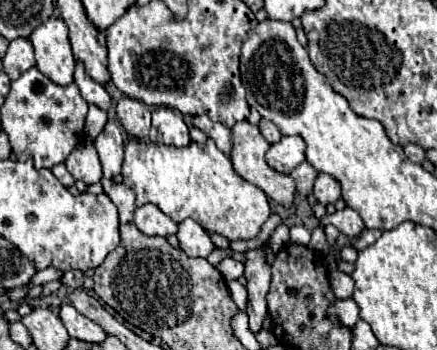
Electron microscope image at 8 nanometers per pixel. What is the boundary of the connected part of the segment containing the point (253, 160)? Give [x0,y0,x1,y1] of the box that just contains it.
[231,121,297,207]

